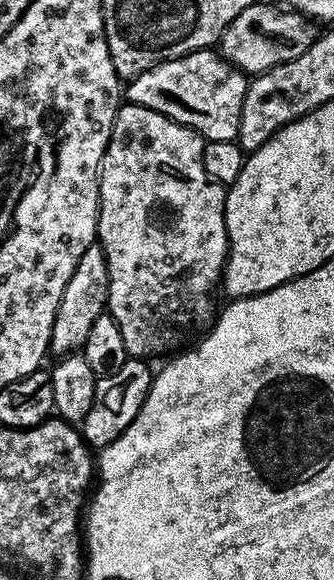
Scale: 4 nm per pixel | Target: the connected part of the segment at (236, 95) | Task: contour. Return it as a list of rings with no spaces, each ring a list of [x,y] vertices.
[[[215,49],[192,50],[180,58],[157,62],[154,68],[131,79],[126,86],[126,98],[131,105],[150,108],[188,126],[205,140],[234,142],[249,81],[249,75],[227,62]]]

